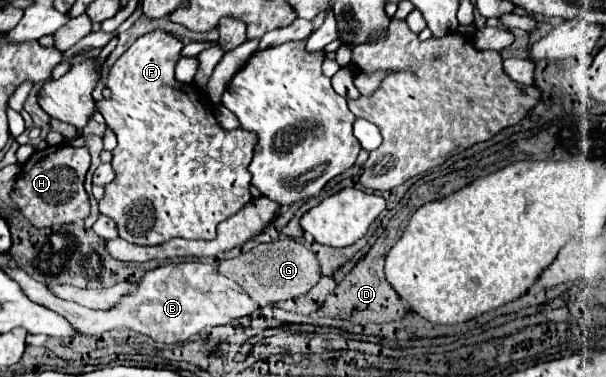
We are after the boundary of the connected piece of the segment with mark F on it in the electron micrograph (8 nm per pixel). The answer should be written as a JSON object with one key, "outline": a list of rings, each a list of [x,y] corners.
{"outline":[[[165,29],[141,35],[109,71],[107,87],[113,93],[111,99],[97,103],[107,127],[117,135],[117,147],[111,159],[115,179],[105,187],[99,211],[117,223],[121,239],[135,245],[161,245],[173,237],[213,239],[217,225],[251,201],[251,173],[247,165],[257,147],[257,135],[241,127],[225,131],[215,119],[207,95],[197,85],[175,79],[175,65],[181,59],[183,47]]]}

